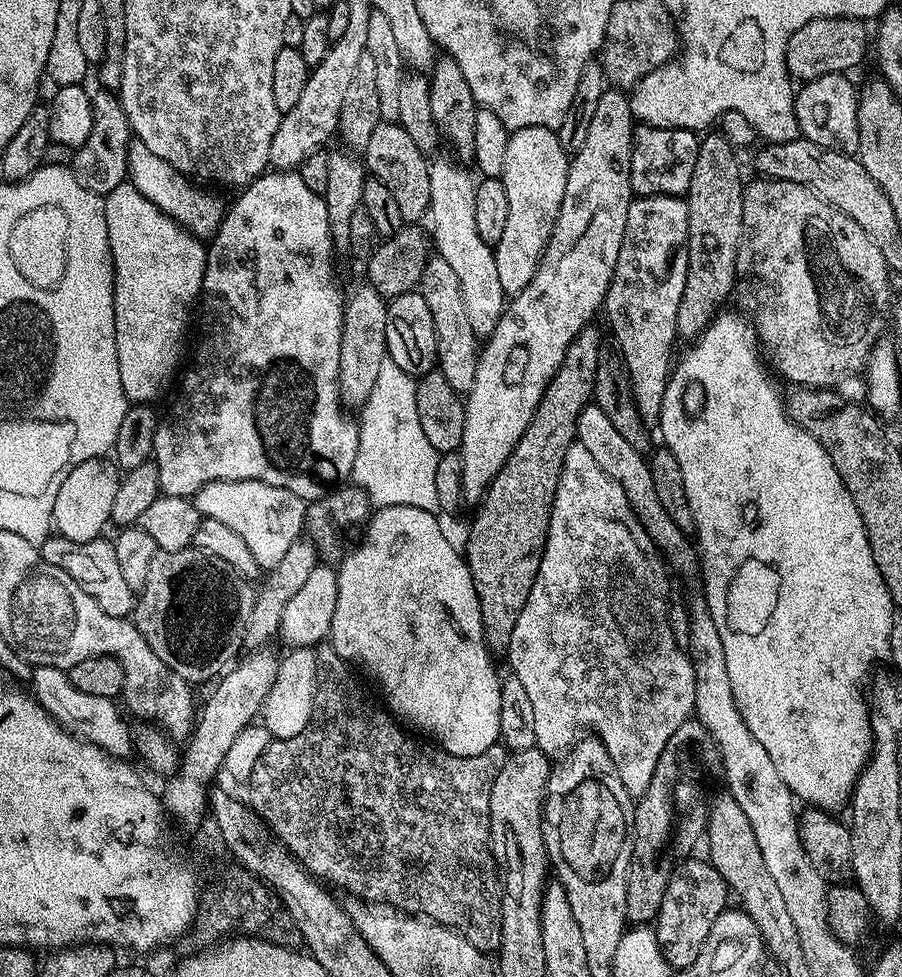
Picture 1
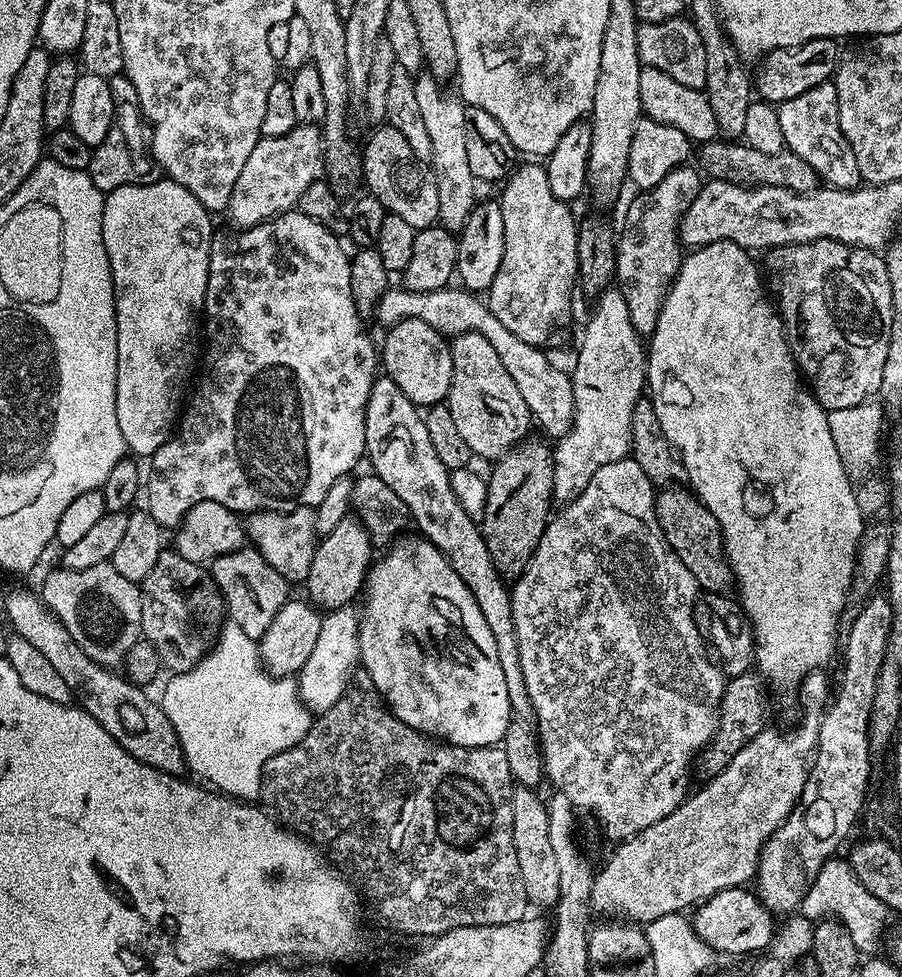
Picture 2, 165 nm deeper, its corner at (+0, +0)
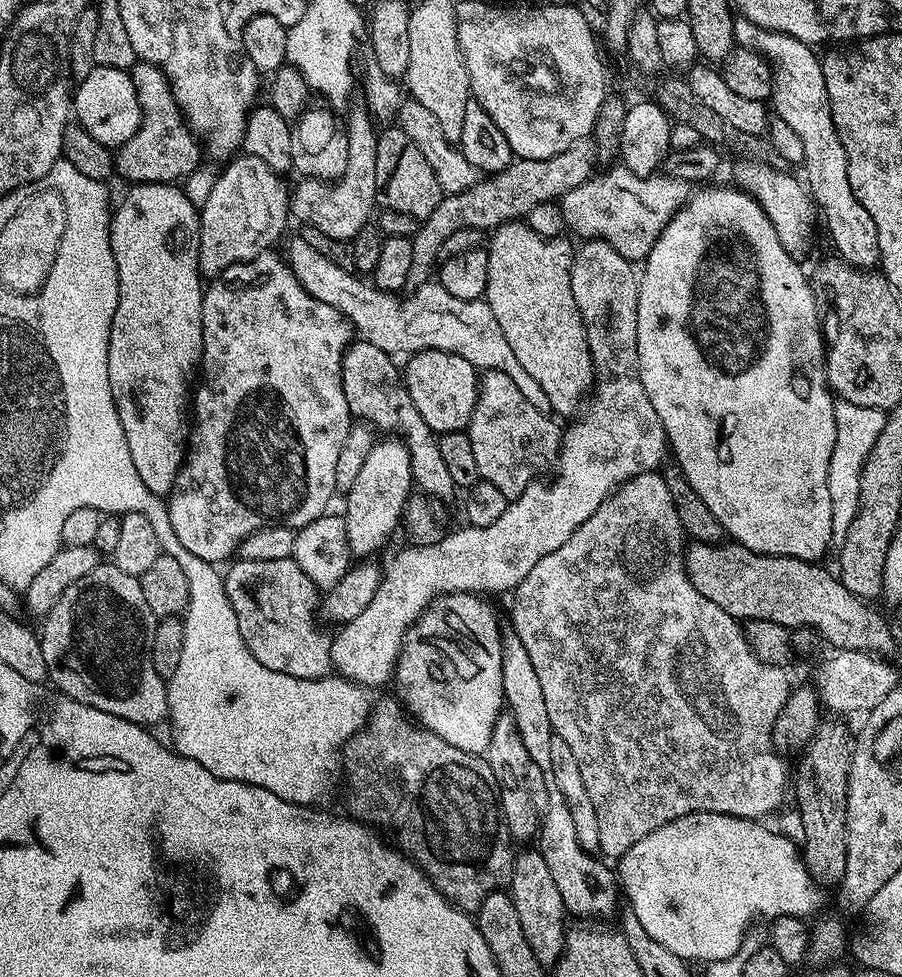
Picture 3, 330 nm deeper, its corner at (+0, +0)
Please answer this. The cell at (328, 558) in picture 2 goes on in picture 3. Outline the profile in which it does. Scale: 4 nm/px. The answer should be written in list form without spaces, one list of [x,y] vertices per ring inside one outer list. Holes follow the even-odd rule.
[[[380,438],[375,441],[358,478],[346,493],[342,515],[346,522],[348,550],[356,558],[372,558],[388,540],[388,535],[401,523],[404,503],[413,491],[412,467],[408,447],[399,438]]]

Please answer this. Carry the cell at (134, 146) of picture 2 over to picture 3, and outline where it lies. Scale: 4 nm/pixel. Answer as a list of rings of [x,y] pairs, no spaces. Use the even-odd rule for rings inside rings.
[[[137,62],[132,65],[130,69],[130,75],[132,81],[134,82],[134,90],[138,90],[138,102],[140,103],[140,125],[138,126],[138,130],[134,134],[134,138],[130,138],[130,142],[126,142],[121,148],[115,149],[114,152],[114,172],[117,177],[121,176],[124,180],[132,180],[133,185],[138,184],[171,184],[173,182],[183,181],[185,178],[189,177],[193,171],[197,168],[201,167],[202,160],[200,160],[200,156],[202,157],[202,144],[199,139],[194,135],[191,128],[188,127],[188,124],[184,121],[184,115],[180,112],[180,107],[178,106],[178,102],[174,98],[174,94],[172,93],[172,87],[168,84],[167,78],[164,76],[164,71],[160,69],[158,66],[154,66],[153,64],[146,64],[143,62]]]

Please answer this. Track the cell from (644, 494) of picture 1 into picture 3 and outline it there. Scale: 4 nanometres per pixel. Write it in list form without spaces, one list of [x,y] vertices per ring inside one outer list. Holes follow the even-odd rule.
[[[293,238],[289,242],[286,259],[291,264],[292,273],[298,278],[298,282],[313,298],[318,302],[326,302],[326,306],[334,306],[334,310],[341,312],[352,323],[359,339],[378,346],[378,350],[389,354],[397,354],[396,352],[411,354],[422,350],[446,350],[450,354],[458,354],[462,358],[466,358],[466,362],[473,364],[477,370],[501,372],[514,378],[514,386],[518,386],[518,390],[522,390],[522,394],[525,396],[526,402],[530,402],[530,406],[538,406],[538,410],[545,413],[549,411],[546,393],[543,392],[542,386],[538,386],[538,382],[534,382],[534,378],[530,378],[530,374],[526,374],[526,370],[522,370],[518,358],[514,358],[514,350],[510,350],[510,342],[506,342],[506,334],[502,334],[502,326],[498,326],[498,318],[494,318],[494,310],[490,310],[487,299],[454,298],[454,294],[446,294],[446,290],[439,282],[429,282],[409,291],[405,300],[399,300],[401,298],[399,295],[383,292],[381,288],[377,288],[375,284],[361,278],[355,271],[342,270],[342,266],[338,266],[330,258],[326,258],[326,254],[318,254],[318,250],[314,250],[314,246],[306,246],[306,242],[299,238]]]

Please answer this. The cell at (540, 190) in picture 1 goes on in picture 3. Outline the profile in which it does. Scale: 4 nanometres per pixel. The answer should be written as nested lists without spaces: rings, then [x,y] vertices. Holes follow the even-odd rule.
[[[520,220],[500,224],[489,236],[492,237],[489,240],[487,237],[486,251],[490,274],[486,278],[484,296],[490,310],[494,310],[494,318],[498,318],[498,326],[502,326],[502,334],[506,334],[506,342],[510,342],[510,350],[514,350],[514,358],[518,358],[522,370],[542,386],[549,409],[557,417],[571,417],[581,411],[594,383],[584,319],[574,302],[574,290],[570,286],[573,245],[568,245],[564,238],[548,239]]]

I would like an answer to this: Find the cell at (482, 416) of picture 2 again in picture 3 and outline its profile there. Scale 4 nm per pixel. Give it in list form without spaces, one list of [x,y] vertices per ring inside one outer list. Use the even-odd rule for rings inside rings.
[[[485,371],[479,377],[478,383],[480,389],[474,406],[474,414],[466,429],[470,438],[470,446],[474,450],[474,462],[478,462],[480,478],[498,486],[498,490],[502,490],[502,494],[506,494],[506,498],[511,502],[520,497],[522,490],[526,490],[528,484],[543,477],[540,475],[548,467],[551,469],[557,463],[562,428],[561,425],[555,424],[557,421],[551,415],[538,410],[538,406],[530,406],[530,402],[526,402],[526,398],[522,394],[522,390],[518,390],[518,386],[514,386],[514,378],[510,378],[507,374]]]

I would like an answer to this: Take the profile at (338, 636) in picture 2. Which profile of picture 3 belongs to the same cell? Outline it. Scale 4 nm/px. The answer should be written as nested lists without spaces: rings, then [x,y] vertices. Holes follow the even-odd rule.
[[[588,238],[583,241],[584,245],[581,248],[575,249],[572,257],[572,277],[570,278],[570,286],[574,290],[574,302],[578,306],[578,310],[584,319],[584,329],[586,330],[586,338],[588,339],[588,349],[590,350],[590,358],[592,359],[592,378],[593,385],[590,393],[590,399],[583,405],[582,411],[571,421],[573,422],[569,428],[565,427],[562,432],[560,441],[560,454],[558,457],[558,467],[555,469],[556,477],[549,484],[540,484],[544,482],[533,482],[526,486],[526,490],[522,490],[522,494],[516,500],[509,502],[506,506],[506,514],[502,514],[502,518],[498,518],[498,522],[492,523],[490,526],[482,526],[481,528],[473,528],[471,526],[463,526],[457,532],[449,531],[441,540],[434,542],[434,546],[418,546],[412,544],[404,548],[392,561],[382,568],[380,577],[380,585],[378,590],[374,590],[374,598],[370,598],[370,604],[366,606],[366,610],[362,610],[362,614],[358,614],[358,618],[354,618],[350,622],[339,625],[338,631],[332,636],[332,666],[333,669],[344,679],[352,681],[354,684],[363,686],[365,689],[373,690],[372,688],[380,688],[384,683],[393,679],[396,671],[396,659],[400,653],[400,647],[404,641],[404,635],[408,633],[408,628],[421,614],[424,609],[436,599],[437,596],[443,596],[449,592],[470,592],[473,594],[488,594],[484,592],[508,592],[511,593],[522,582],[522,578],[526,578],[526,574],[530,574],[530,570],[534,570],[534,566],[538,566],[538,562],[542,558],[546,558],[546,554],[550,554],[554,550],[558,550],[558,546],[562,546],[562,542],[566,542],[566,538],[570,538],[570,534],[574,534],[574,530],[578,530],[578,526],[582,526],[582,522],[586,522],[586,518],[590,518],[594,514],[594,510],[598,510],[598,506],[602,506],[602,502],[607,500],[620,485],[625,484],[630,478],[634,478],[640,474],[657,471],[665,463],[664,455],[669,455],[670,445],[668,436],[664,433],[662,422],[658,418],[658,414],[654,410],[654,406],[650,402],[650,398],[646,394],[646,390],[640,381],[640,363],[638,362],[638,272],[634,269],[633,261],[622,258],[622,254],[618,254],[618,250],[614,250],[614,246],[610,246],[605,240]]]

